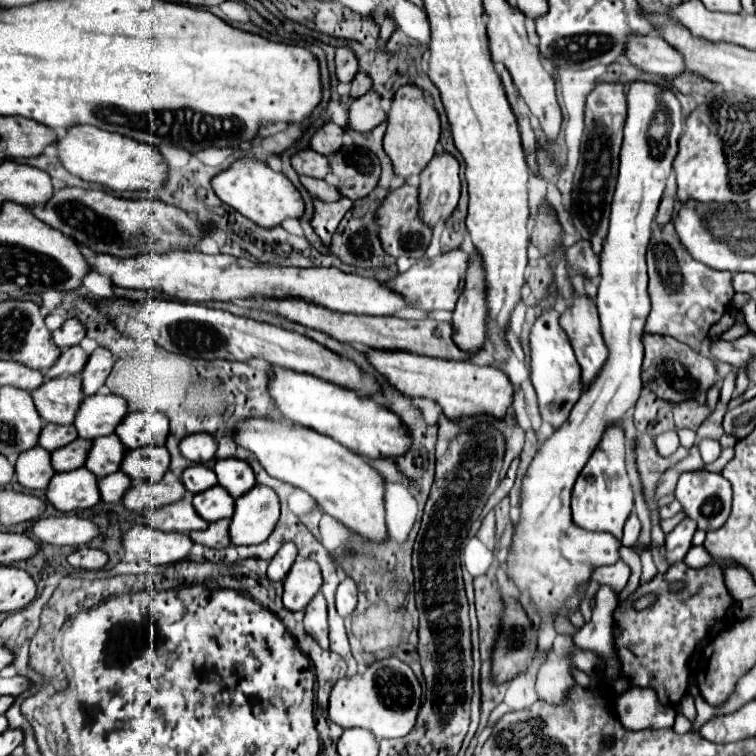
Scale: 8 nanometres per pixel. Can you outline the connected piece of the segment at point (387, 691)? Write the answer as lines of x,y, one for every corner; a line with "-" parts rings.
392,656
376,660
364,674
340,678
330,692
328,716
342,728
366,728
376,736
376,740
402,738
416,724
420,700
420,682
416,680
414,672
408,664

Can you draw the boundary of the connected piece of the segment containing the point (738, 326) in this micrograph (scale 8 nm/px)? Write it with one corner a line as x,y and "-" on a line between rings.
736,321
734,325
721,335
722,340
730,341
739,338
749,331
746,324

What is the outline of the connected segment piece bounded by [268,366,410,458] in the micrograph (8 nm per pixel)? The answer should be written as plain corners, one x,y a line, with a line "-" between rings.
272,366
268,370
268,394
274,408
280,410
286,420
330,436
360,456
398,458
410,446
410,436
394,412
372,398
358,398
354,390
346,390
334,382
324,382
312,374

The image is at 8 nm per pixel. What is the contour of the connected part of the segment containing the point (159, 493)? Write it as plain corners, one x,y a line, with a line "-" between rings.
166,472
160,482
134,482
122,498
122,506
126,510
142,512
146,508
160,508
180,500
186,494
182,482
172,472

